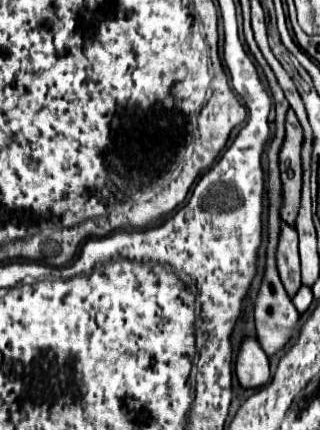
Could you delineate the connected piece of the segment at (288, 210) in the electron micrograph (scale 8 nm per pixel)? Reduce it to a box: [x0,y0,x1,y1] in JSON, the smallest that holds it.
[280,111,302,225]

